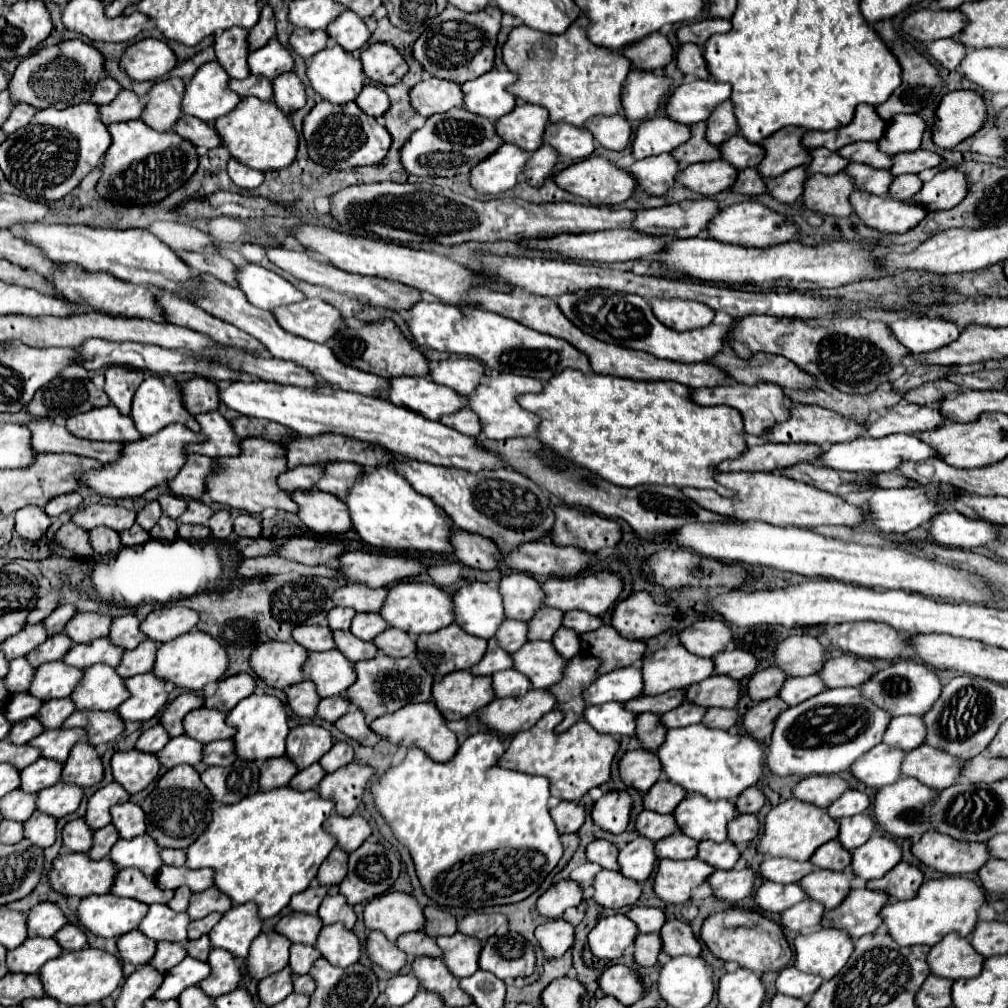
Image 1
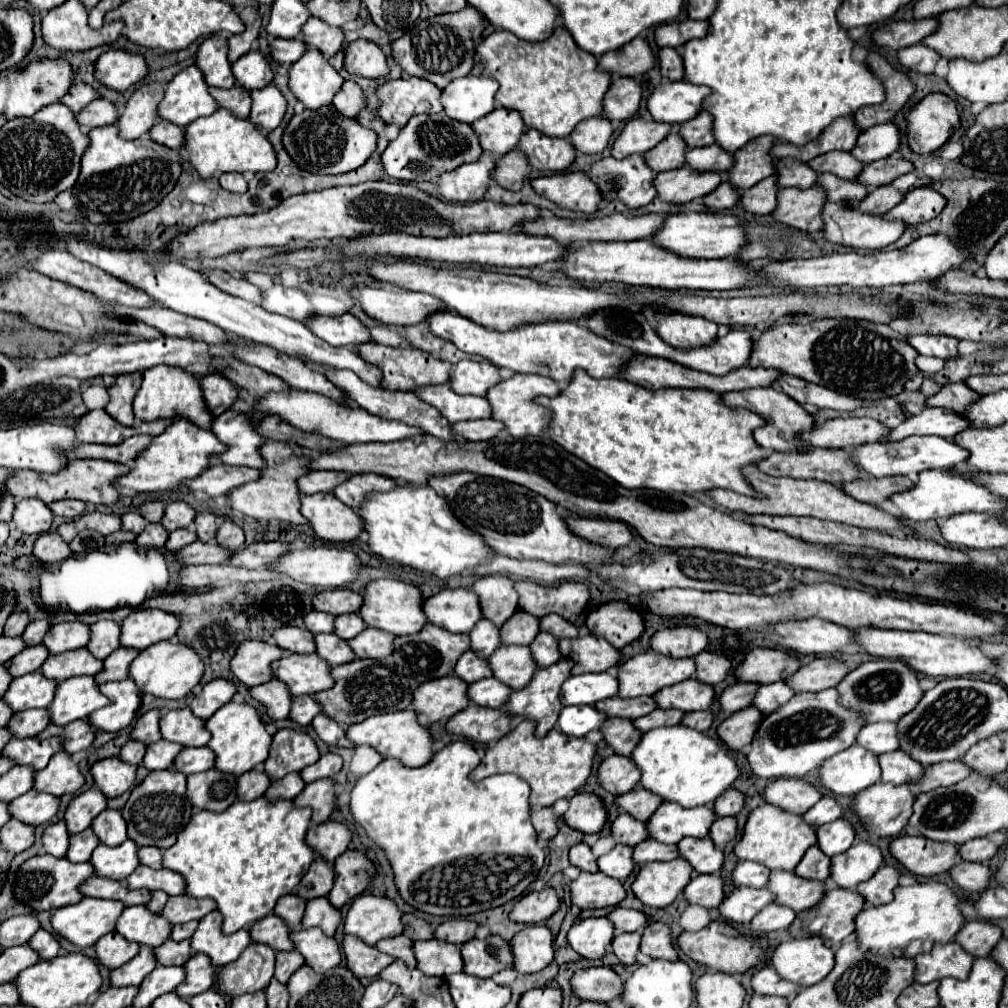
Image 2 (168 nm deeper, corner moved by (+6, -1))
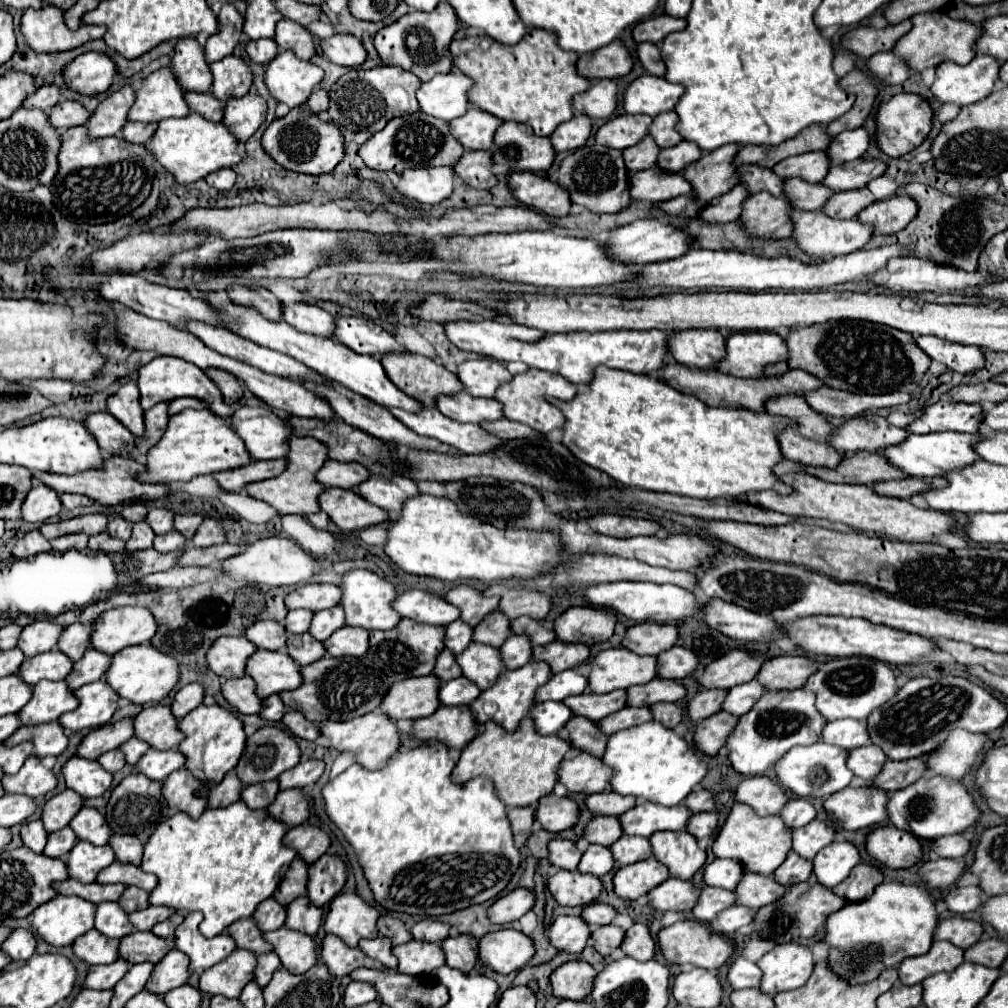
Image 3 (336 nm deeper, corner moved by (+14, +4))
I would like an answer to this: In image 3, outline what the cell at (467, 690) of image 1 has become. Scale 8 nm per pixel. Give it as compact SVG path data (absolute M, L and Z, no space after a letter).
M432 673L426 677L410 677L394 683L394 689L386 693L382 709L394 721L398 719L420 719L434 713L440 707L438 701L440 679Z

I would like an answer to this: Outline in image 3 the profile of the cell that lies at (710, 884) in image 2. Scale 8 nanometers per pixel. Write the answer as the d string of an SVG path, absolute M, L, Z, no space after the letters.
M670 877L666 883L652 889L648 897L650 897L650 905L660 911L668 911L668 909L692 911L694 905L698 903L698 893L694 889L694 883L678 877Z

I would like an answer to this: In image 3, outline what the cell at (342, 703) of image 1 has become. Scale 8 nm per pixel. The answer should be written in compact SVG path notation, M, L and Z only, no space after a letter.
M272 695L272 697L264 699L264 701L266 701L266 705L262 707L262 713L258 713L258 715L268 719L268 721L276 721L276 723L282 721L282 715L286 713L286 707L284 707L280 695Z

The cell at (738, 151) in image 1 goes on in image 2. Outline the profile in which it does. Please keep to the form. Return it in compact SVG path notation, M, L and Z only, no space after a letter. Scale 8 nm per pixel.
M702 146L702 148L692 148L686 152L686 164L690 164L692 170L702 170L702 172L726 172L732 168L734 158L730 152L722 150L720 146Z

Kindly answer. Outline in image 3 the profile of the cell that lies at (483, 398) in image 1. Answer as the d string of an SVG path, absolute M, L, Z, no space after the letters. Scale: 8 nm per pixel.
M528 369L524 373L514 375L512 381L502 383L496 389L496 399L502 403L502 411L504 417L510 421L518 421L524 423L528 427L532 427L538 433L548 433L552 429L560 429L564 425L564 417L560 413L560 409L556 409L554 405L550 405L548 401L544 401L542 397L558 397L558 399L570 399L578 393L578 387L562 377L558 377L558 373L546 373L546 371L538 371L538 369Z

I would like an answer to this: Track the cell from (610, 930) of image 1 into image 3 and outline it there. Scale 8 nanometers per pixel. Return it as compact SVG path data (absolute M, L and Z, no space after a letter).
M556 917L550 927L550 943L558 951L568 951L580 955L592 935L590 925L582 917Z

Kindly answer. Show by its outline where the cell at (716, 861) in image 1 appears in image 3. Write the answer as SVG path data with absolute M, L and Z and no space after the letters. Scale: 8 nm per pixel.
M662 831L650 837L652 853L662 861L672 877L692 879L706 863L706 851L698 847L696 837L688 831Z

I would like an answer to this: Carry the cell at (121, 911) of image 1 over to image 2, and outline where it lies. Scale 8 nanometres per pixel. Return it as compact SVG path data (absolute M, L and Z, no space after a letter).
M82 898L78 904L58 908L52 914L52 928L74 946L86 948L114 930L122 910L124 904L118 900Z

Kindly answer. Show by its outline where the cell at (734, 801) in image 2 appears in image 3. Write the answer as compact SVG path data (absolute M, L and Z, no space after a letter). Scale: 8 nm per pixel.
M694 789L694 793L690 793L690 797L684 801L690 811L694 813L702 813L702 811L714 811L716 809L716 803L714 803L714 795L708 791L708 789Z

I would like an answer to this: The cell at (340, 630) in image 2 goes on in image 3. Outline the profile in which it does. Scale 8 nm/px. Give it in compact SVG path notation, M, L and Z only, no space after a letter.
M340 605L332 607L332 609L324 609L314 613L314 621L310 625L310 633L318 639L318 641L326 641L336 629L344 627L346 619L344 619L344 609Z

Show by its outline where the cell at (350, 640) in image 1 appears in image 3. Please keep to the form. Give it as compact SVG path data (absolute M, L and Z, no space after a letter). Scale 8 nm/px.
M310 633L288 635L288 655L298 661L298 665L310 665L326 655L326 647L322 641L314 639Z

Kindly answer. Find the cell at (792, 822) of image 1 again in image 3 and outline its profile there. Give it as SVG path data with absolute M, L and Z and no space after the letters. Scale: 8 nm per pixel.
M734 803L712 849L720 859L738 859L746 871L774 873L786 861L786 855L792 849L792 829L786 827L780 815L762 817L750 805Z

